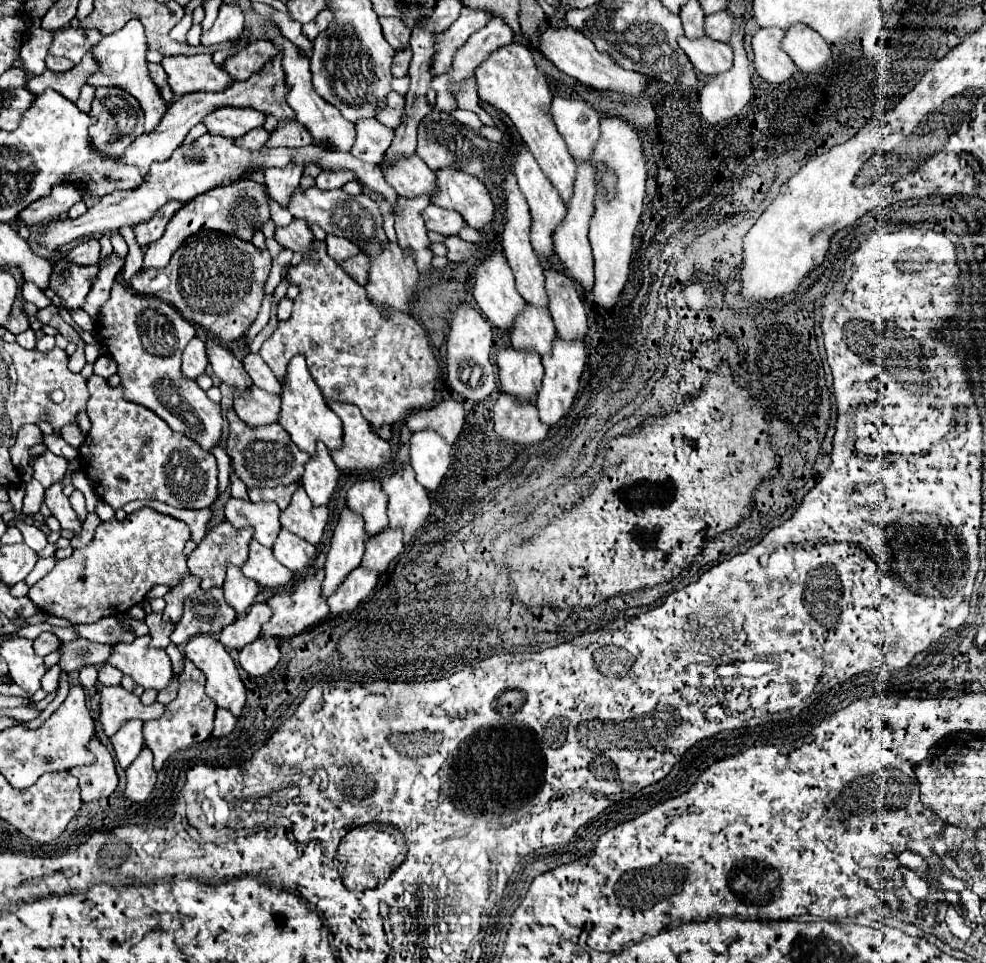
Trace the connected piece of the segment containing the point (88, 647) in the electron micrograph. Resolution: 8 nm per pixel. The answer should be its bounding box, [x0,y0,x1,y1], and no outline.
[59,639,111,673]

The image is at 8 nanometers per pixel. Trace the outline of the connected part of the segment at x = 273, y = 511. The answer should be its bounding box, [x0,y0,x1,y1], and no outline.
[225,497,281,547]

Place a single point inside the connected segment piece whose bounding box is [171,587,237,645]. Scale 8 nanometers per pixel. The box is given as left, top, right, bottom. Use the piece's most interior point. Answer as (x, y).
(206, 612)

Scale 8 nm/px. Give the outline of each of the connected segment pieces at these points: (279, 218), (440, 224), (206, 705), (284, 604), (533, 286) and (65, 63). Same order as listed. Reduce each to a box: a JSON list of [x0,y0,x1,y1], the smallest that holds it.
[[269,197,291,225],[421,205,465,237],[143,659,215,771],[261,571,329,637],[501,173,547,307],[47,55,75,73]]

